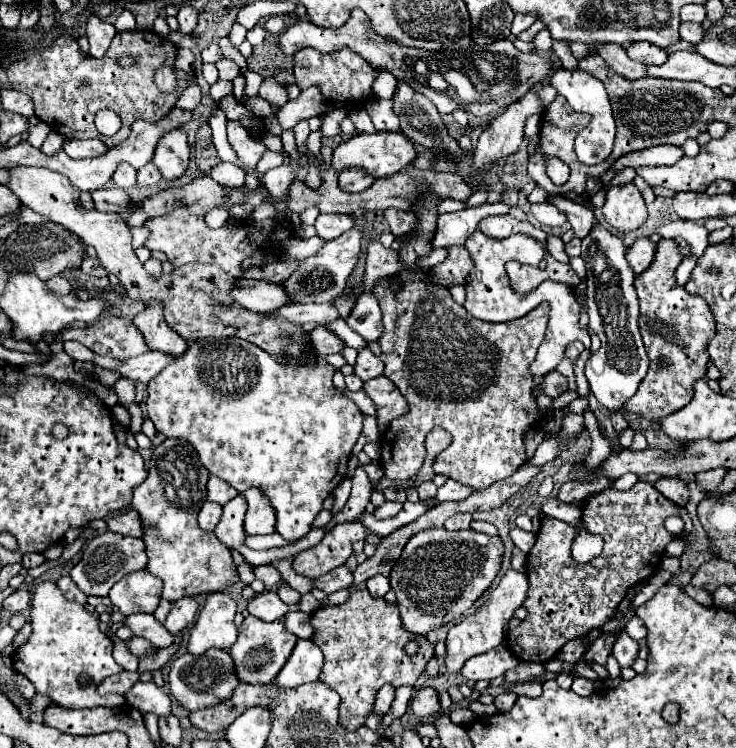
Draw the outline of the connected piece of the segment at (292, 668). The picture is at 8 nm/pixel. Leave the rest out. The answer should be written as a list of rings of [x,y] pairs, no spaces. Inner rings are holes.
[[[300,639],[296,643],[294,655],[290,657],[290,663],[286,663],[286,667],[282,667],[278,673],[276,683],[280,687],[298,687],[302,683],[316,681],[322,671],[322,661],[324,655],[312,641]]]

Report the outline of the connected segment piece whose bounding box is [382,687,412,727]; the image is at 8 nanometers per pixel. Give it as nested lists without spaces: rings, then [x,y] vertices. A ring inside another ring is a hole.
[[[398,687],[398,689],[396,689],[396,697],[394,697],[394,701],[392,701],[392,707],[390,707],[390,711],[384,715],[384,719],[382,719],[384,727],[388,727],[394,719],[400,719],[400,717],[408,711],[410,699],[412,699],[412,687]]]

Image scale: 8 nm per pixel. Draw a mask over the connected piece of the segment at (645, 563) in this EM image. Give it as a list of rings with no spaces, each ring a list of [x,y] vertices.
[[[638,481],[628,491],[606,489],[606,491],[592,495],[582,505],[582,527],[586,527],[586,531],[590,531],[590,533],[598,533],[604,537],[604,551],[602,551],[602,555],[588,561],[586,565],[576,563],[570,555],[570,545],[580,529],[572,527],[570,523],[562,523],[554,517],[544,515],[542,529],[536,533],[536,545],[528,553],[528,565],[526,565],[530,589],[528,589],[528,597],[524,601],[524,609],[528,611],[528,617],[524,621],[520,621],[518,627],[508,629],[508,637],[506,637],[506,643],[514,651],[514,655],[520,661],[546,663],[560,653],[564,643],[584,637],[592,629],[608,623],[610,615],[614,615],[616,607],[624,599],[628,587],[640,585],[640,581],[650,579],[658,571],[660,561],[664,557],[664,549],[674,539],[674,535],[670,531],[666,531],[666,527],[664,527],[664,521],[670,515],[678,515],[684,521],[682,535],[688,535],[692,531],[692,519],[690,519],[688,511],[684,507],[678,507],[676,503],[670,503],[670,499],[664,499],[664,495],[658,493],[654,489],[654,485],[648,481]]]

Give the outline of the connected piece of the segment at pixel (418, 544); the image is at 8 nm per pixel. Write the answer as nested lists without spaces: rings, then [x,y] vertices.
[[[426,529],[408,541],[390,573],[390,587],[396,593],[396,605],[404,629],[426,635],[438,627],[458,621],[472,603],[492,585],[504,555],[502,539],[478,533],[474,529],[448,531]]]

